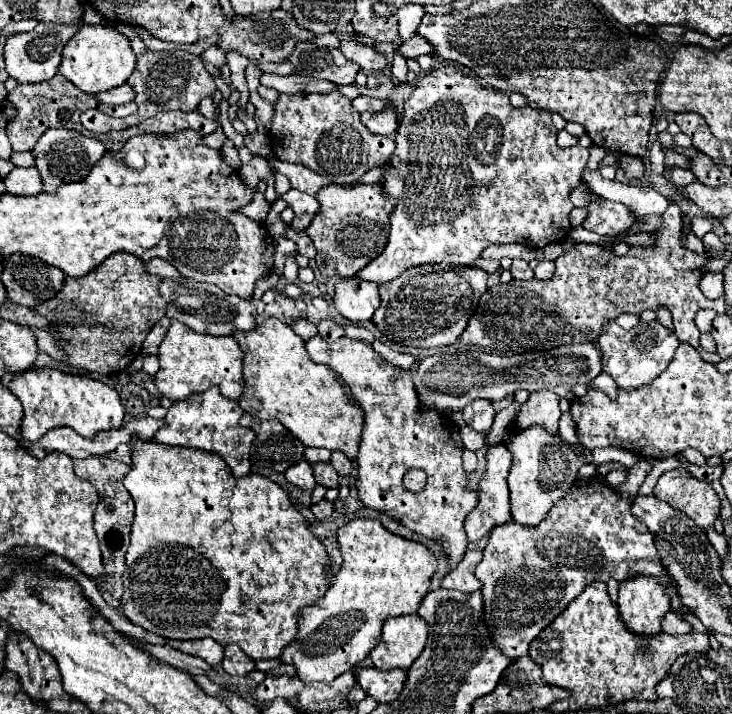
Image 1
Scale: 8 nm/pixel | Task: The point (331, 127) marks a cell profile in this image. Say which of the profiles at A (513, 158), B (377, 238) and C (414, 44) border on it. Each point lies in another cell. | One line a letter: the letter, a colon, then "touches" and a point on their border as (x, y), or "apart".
A: touches (393, 151)
B: touches (343, 185)
C: apart

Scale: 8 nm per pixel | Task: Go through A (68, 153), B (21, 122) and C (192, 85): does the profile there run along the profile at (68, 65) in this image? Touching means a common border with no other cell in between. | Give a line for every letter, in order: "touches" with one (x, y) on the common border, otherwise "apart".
A: apart
B: touches (74, 84)
C: touches (133, 70)

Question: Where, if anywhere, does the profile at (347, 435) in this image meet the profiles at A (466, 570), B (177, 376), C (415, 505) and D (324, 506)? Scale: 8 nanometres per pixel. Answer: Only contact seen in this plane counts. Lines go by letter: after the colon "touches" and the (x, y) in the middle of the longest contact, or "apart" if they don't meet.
A: apart
B: touches (242, 364)
C: touches (350, 392)
D: apart

